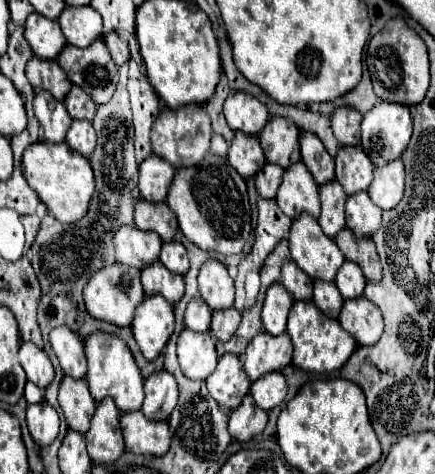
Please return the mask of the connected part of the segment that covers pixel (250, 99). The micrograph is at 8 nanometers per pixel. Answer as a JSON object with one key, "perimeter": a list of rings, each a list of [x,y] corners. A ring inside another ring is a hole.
{"perimeter":[[[247,92],[229,94],[223,112],[231,130],[241,130],[247,134],[259,134],[269,120],[265,104]]]}

